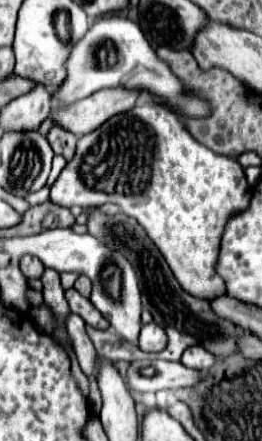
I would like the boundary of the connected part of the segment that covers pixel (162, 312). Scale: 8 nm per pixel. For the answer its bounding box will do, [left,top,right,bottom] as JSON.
[87,208,245,362]

